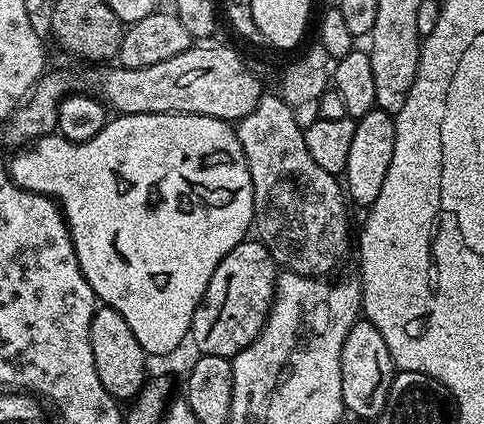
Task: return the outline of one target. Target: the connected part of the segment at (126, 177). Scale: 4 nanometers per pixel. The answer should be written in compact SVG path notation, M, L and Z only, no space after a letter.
M152 112L126 116L117 114L107 121L99 134L95 134L95 138L87 142L72 144L64 138L56 139L50 139L50 144L41 152L41 161L37 164L36 187L60 204L61 211L65 214L65 223L69 226L69 236L75 246L75 254L79 258L79 266L94 296L104 307L114 308L119 314L123 314L123 322L131 326L131 334L135 334L139 346L150 357L165 356L168 352L175 351L184 340L186 343L190 335L193 315L207 290L207 282L211 282L211 274L215 274L215 266L219 266L219 262L223 262L223 258L227 258L227 254L231 254L231 250L235 250L235 246L239 246L254 227L253 183L234 125L214 116L186 112Z

